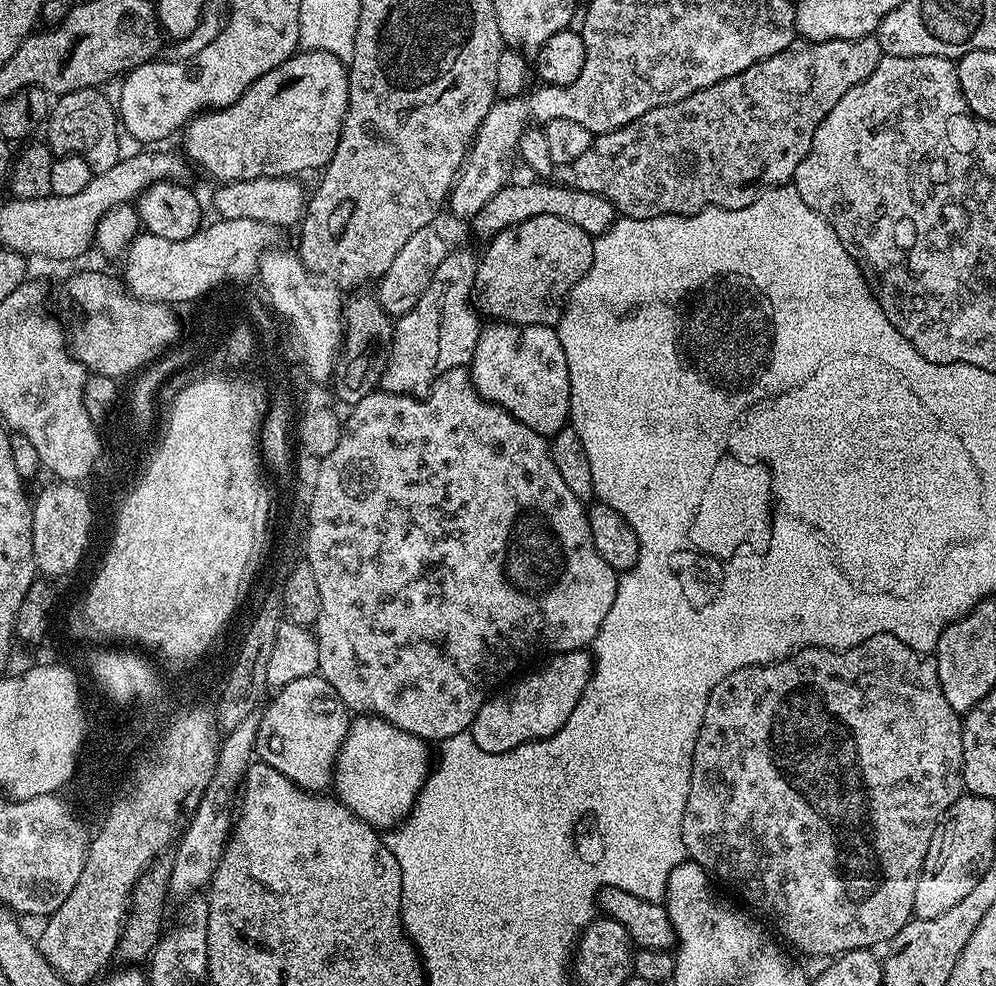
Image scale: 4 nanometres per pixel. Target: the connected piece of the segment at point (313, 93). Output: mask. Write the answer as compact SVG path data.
M300 50L274 70L255 77L230 106L205 110L186 125L183 155L193 160L216 182L253 180L259 176L295 177L296 172L323 169L332 161L340 141L344 115L348 109L348 68L345 61L329 52Z

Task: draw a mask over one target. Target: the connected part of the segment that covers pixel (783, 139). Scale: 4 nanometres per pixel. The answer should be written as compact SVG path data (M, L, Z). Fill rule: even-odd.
M861 36L858 40L810 40L807 42L796 42L793 43L792 47L782 50L778 54L766 57L765 60L759 60L756 64L751 64L746 70L742 70L738 74L734 74L730 78L725 80L719 80L714 82L714 86L706 86L702 90L698 90L694 94L690 94L686 98L682 98L678 102L673 104L667 104L666 106L658 106L654 110L650 110L646 114L642 114L638 118L634 118L634 122L630 122L626 126L621 128L615 128L613 132L601 132L595 137L590 146L590 150L586 150L586 154L582 154L582 158L578 158L570 165L570 172L572 172L571 183L582 189L584 192L589 192L590 194L598 194L599 196L605 196L609 202L616 207L617 213L621 217L627 218L629 220L645 220L650 218L653 214L659 214L662 216L693 216L696 212L702 212L705 208L745 208L750 206L757 200L758 197L763 194L763 192L771 192L773 188L785 187L791 181L792 176L798 170L798 162L802 162L802 158L806 158L806 154L810 150L812 145L812 139L816 133L816 128L821 122L826 118L826 114L830 114L830 110L834 110L834 106L842 98L842 94L846 94L850 89L852 89L856 84L861 84L866 78L870 78L870 74L874 74L874 70L878 66L878 62L881 58L880 42L879 39L873 38L872 36Z

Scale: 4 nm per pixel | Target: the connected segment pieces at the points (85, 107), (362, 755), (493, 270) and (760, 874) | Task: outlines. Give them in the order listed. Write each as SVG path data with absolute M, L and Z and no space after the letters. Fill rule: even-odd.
M100 88L74 90L55 97L46 121L46 143L57 157L81 156L94 174L105 172L121 160L118 154L117 123L117 109L104 97Z
M360 714L355 717L348 725L348 733L342 742L339 754L336 755L336 766L334 769L334 789L336 788L338 799L341 804L346 805L360 820L370 825L370 827L377 830L392 830L397 827L401 822L407 820L412 808L416 804L418 794L422 790L422 786L427 782L430 775L430 760L428 764L428 748L429 745L420 737L410 734L406 730L402 730L398 726L394 726L389 720L383 720L380 716L373 716L371 714Z
M557 216L518 222L492 237L485 248L476 265L474 304L496 322L555 325L573 286L593 267L593 237Z
M874 634L874 638L866 638L853 648L802 648L798 652L792 653L785 660L774 660L771 664L751 664L749 668L741 667L734 670L714 690L708 695L706 710L704 711L704 721L700 727L700 733L694 746L692 755L692 777L690 778L690 790L686 798L686 810L684 811L684 821L682 822L682 842L687 859L691 863L697 864L699 868L711 874L717 881L725 880L746 903L752 908L757 908L794 947L800 952L805 952L808 958L819 958L828 955L836 958L845 952L858 952L861 950L872 950L875 944L887 945L906 926L914 916L914 894L918 890L918 878L924 869L926 854L930 850L930 842L934 838L938 821L947 813L949 806L955 800L959 800L964 787L964 759L962 758L962 716L955 712L946 702L946 694L942 694L942 686L938 682L938 666L931 655L916 652L906 642L894 638L890 634Z

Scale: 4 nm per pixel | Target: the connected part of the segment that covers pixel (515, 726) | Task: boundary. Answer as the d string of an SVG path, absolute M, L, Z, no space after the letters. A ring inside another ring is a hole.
M577 650L553 655L549 660L552 661L545 668L522 677L517 684L509 683L500 690L505 692L497 691L489 695L470 729L472 741L479 748L487 752L509 752L519 744L545 740L554 735L566 718L570 718L574 706L578 706L586 690L588 679L592 677L593 657L587 651Z

